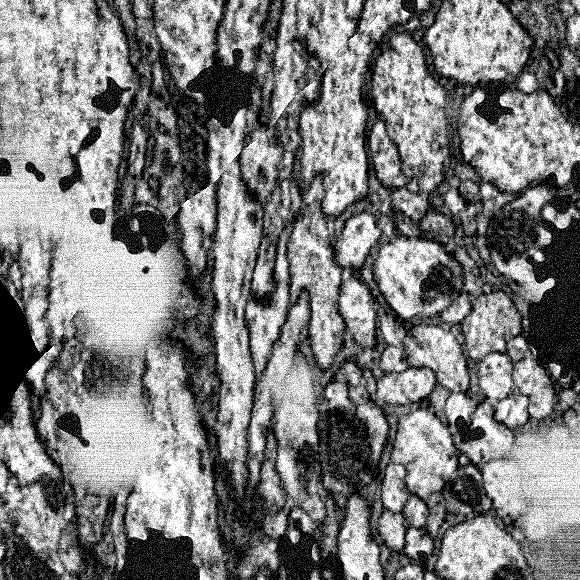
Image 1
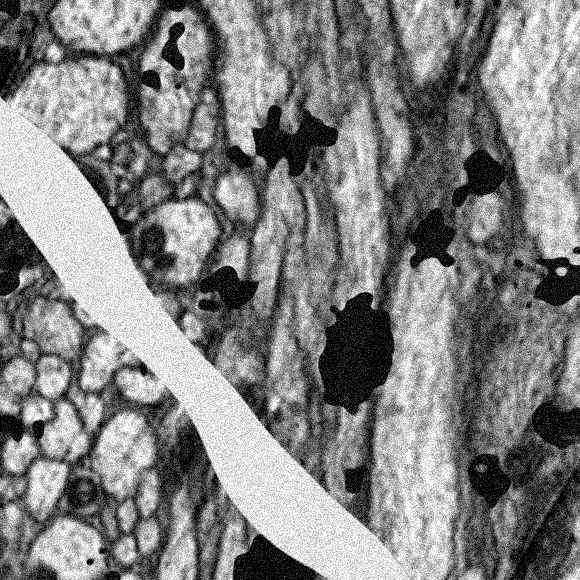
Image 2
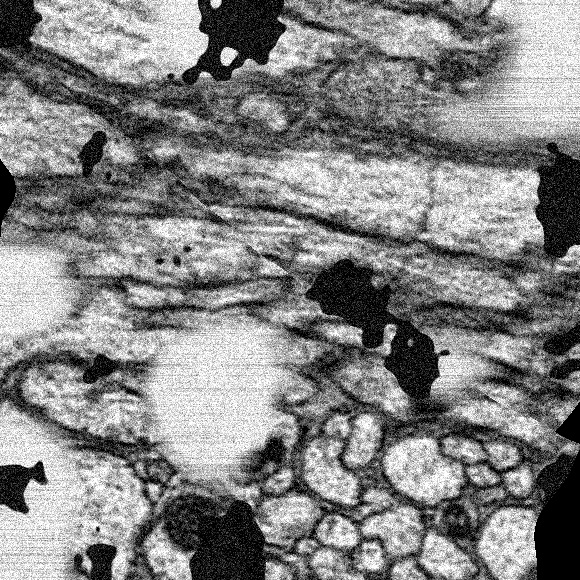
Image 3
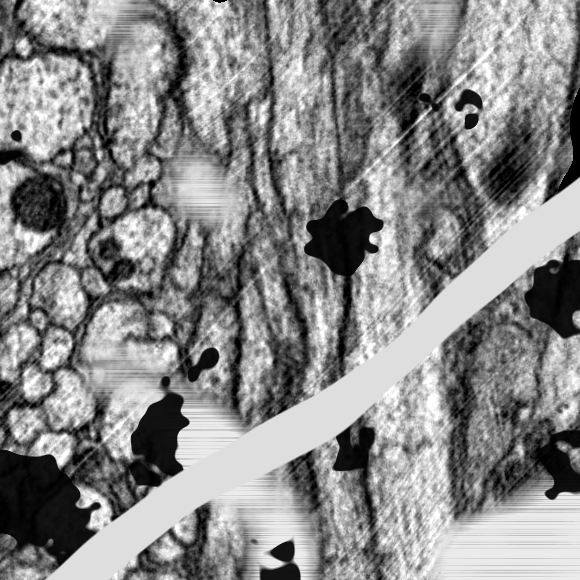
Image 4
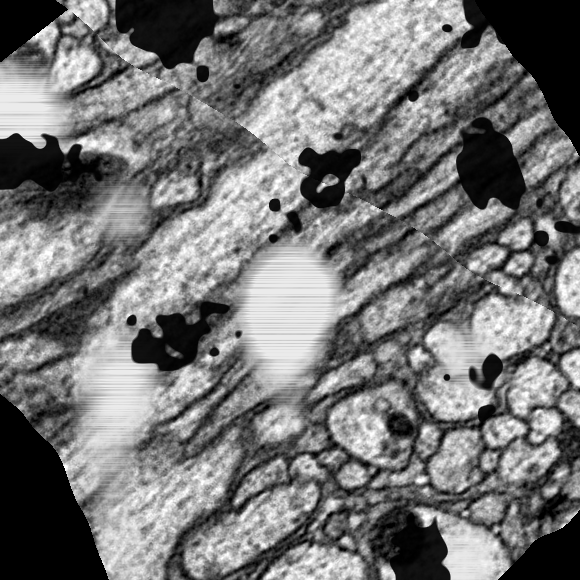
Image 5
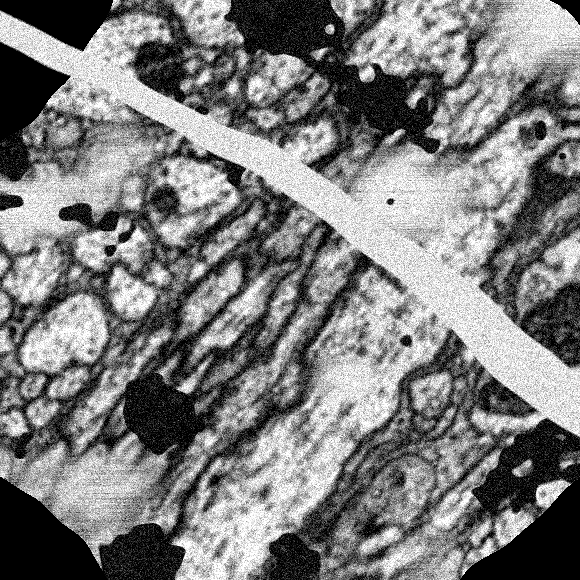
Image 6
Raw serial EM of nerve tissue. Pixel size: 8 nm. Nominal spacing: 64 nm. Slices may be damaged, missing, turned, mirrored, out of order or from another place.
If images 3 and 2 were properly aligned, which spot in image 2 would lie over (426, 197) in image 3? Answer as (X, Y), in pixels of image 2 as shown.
(420, 406)

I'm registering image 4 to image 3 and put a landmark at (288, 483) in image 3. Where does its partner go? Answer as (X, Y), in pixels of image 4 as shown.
(95, 290)

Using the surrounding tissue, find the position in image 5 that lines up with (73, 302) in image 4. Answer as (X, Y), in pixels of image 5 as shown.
(454, 446)

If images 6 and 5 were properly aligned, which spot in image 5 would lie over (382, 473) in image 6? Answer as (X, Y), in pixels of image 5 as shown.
(209, 92)

